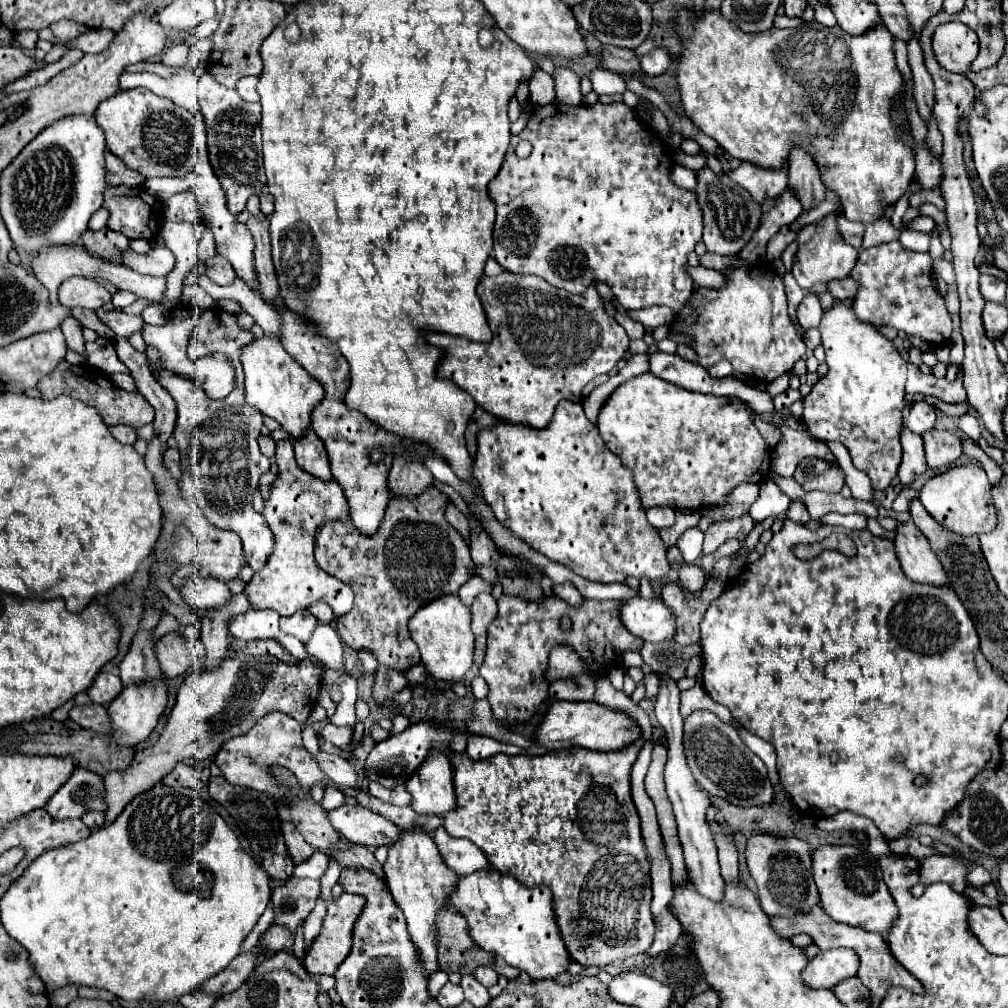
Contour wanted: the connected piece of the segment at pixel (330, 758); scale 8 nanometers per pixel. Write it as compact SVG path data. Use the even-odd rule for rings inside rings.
M317 753L317 755L313 755L313 759L317 761L317 765L321 765L321 769L325 769L325 775L335 785L355 787L357 777L347 759L341 759L339 755L333 755L333 753Z

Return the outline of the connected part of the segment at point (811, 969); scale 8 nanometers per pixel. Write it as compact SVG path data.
M851 949L819 951L803 969L803 983L811 989L833 989L837 983L857 975L859 957Z

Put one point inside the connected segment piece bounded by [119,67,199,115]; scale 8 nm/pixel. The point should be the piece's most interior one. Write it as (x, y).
(181, 87)

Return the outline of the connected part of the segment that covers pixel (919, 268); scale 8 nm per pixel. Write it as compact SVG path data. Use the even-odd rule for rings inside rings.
M891 241L891 243L881 243L869 249L863 249L859 253L857 265L851 271L851 277L857 279L861 283L859 293L853 301L853 311L857 317L861 317L861 321L867 323L875 323L875 325L889 325L895 327L899 331L905 331L909 335L921 337L927 343L943 343L945 337L951 337L951 315L945 307L943 297L933 289L933 279L931 279L933 267L931 267L931 257L929 253L917 253L911 251L907 247L903 247L899 241Z

